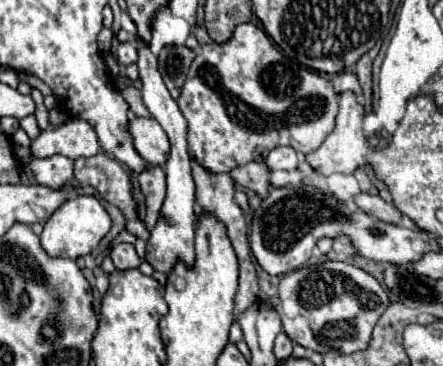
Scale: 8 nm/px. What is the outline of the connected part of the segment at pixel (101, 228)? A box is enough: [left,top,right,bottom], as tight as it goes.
[41,195,111,259]

